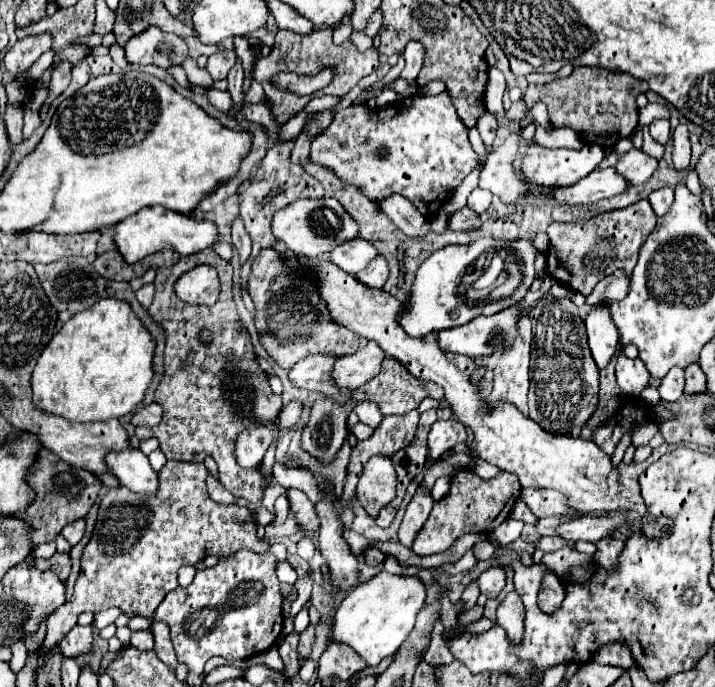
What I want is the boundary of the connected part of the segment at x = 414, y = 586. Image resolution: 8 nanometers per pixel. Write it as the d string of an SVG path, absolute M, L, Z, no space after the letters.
M379 572L369 582L357 586L335 610L327 644L345 644L359 654L367 666L377 666L383 658L397 652L415 626L419 608L425 604L425 586L419 578L401 578Z

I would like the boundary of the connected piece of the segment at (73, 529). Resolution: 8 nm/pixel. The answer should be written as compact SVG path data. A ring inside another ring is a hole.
M79 520L79 522L71 522L71 526L65 526L63 530L61 530L61 534L63 534L63 538L71 544L71 546L75 546L81 538L83 538L83 532L85 532L85 520Z

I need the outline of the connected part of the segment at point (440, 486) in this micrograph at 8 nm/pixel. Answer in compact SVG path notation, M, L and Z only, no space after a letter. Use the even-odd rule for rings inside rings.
M440 478L436 480L432 490L431 490L431 496L435 501L441 500L441 498L444 498L450 490L450 485L447 479Z

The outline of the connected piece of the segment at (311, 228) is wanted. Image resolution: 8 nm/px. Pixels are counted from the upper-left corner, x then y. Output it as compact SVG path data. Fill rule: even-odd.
M335 198L291 202L289 206L285 206L273 216L271 232L277 240L285 242L289 252L293 252L295 256L307 256L307 258L325 256L335 246L357 238L355 220L351 220L351 216L343 210L343 206Z

